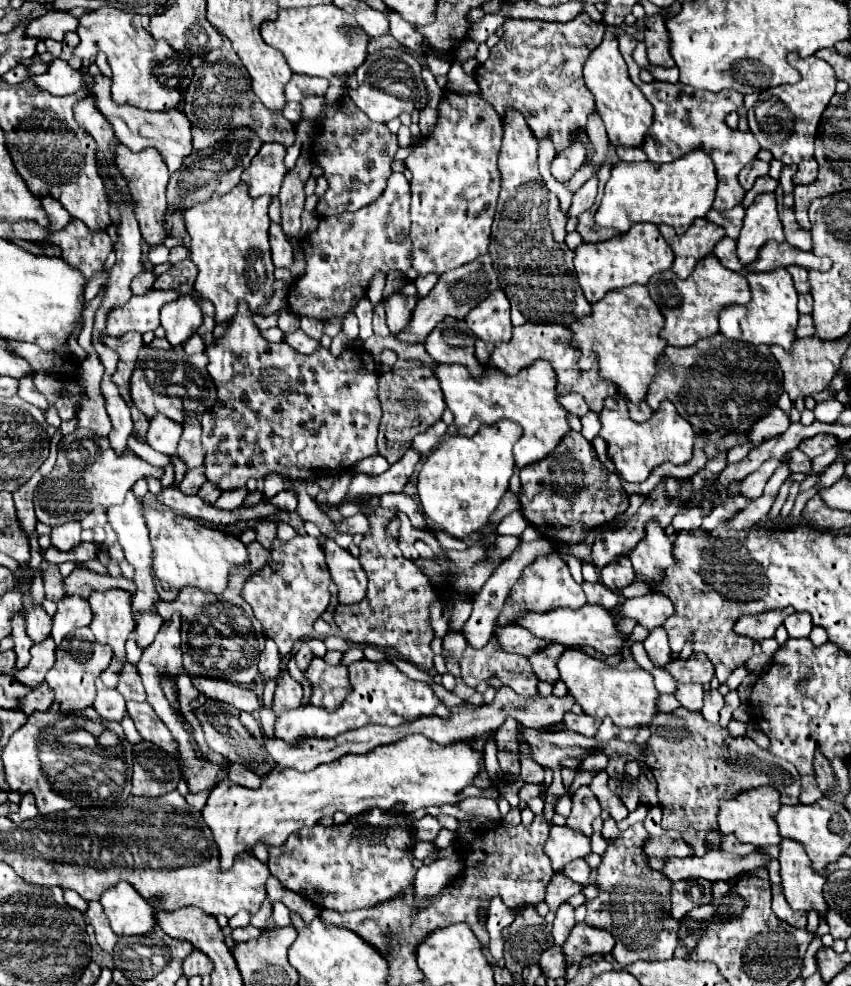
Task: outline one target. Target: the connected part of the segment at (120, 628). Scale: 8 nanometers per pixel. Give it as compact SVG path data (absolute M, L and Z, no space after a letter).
M107 590L107 592L93 592L89 596L89 604L95 612L95 618L93 622L89 624L89 628L93 630L95 638L99 644L109 644L115 652L113 656L113 662L109 664L109 668L101 674L101 680L107 688L115 688L117 680L119 680L119 672L123 670L123 664L125 664L125 642L131 634L131 630L135 628L135 620L131 616L131 596L123 590Z

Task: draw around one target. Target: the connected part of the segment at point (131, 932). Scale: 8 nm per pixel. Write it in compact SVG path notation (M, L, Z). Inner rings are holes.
M121 881L109 887L100 903L117 936L143 936L155 926L151 904L139 896L139 892L135 892L128 882Z

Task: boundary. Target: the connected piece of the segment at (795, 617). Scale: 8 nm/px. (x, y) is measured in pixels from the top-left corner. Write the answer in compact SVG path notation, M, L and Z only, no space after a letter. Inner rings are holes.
M807 612L791 614L783 624L785 624L791 638L807 638L811 634L811 628L813 628L811 616Z

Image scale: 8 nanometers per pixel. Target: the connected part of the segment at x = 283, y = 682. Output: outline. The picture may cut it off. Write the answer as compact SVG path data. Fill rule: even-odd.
M281 670L281 676L277 680L275 688L275 700L273 700L273 712L281 714L291 708L299 708L303 698L303 688L299 682L295 682L287 670Z

